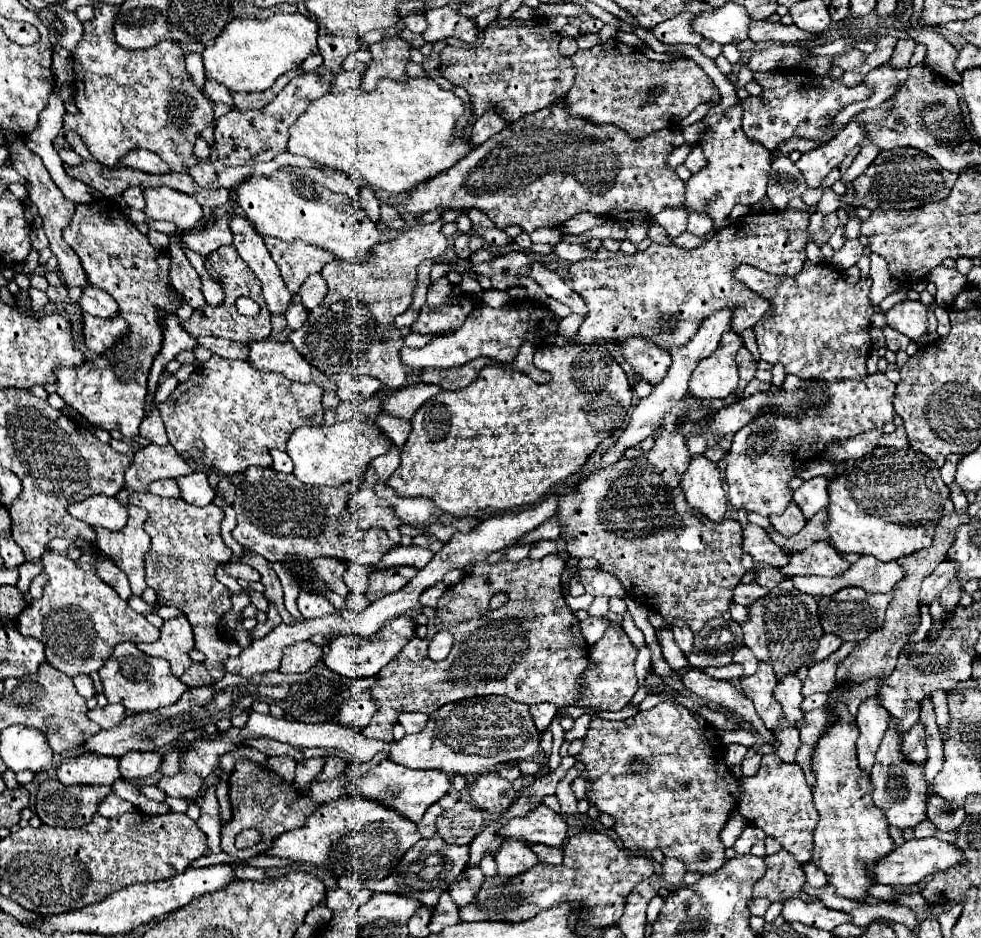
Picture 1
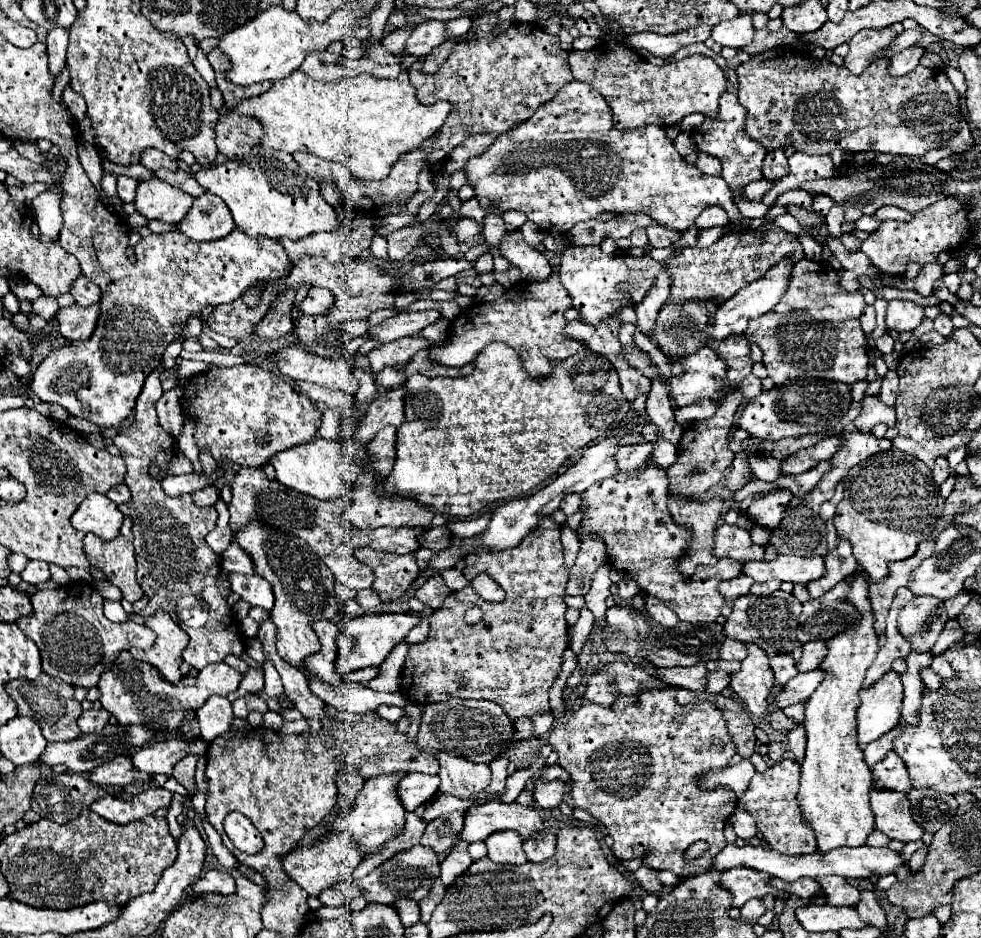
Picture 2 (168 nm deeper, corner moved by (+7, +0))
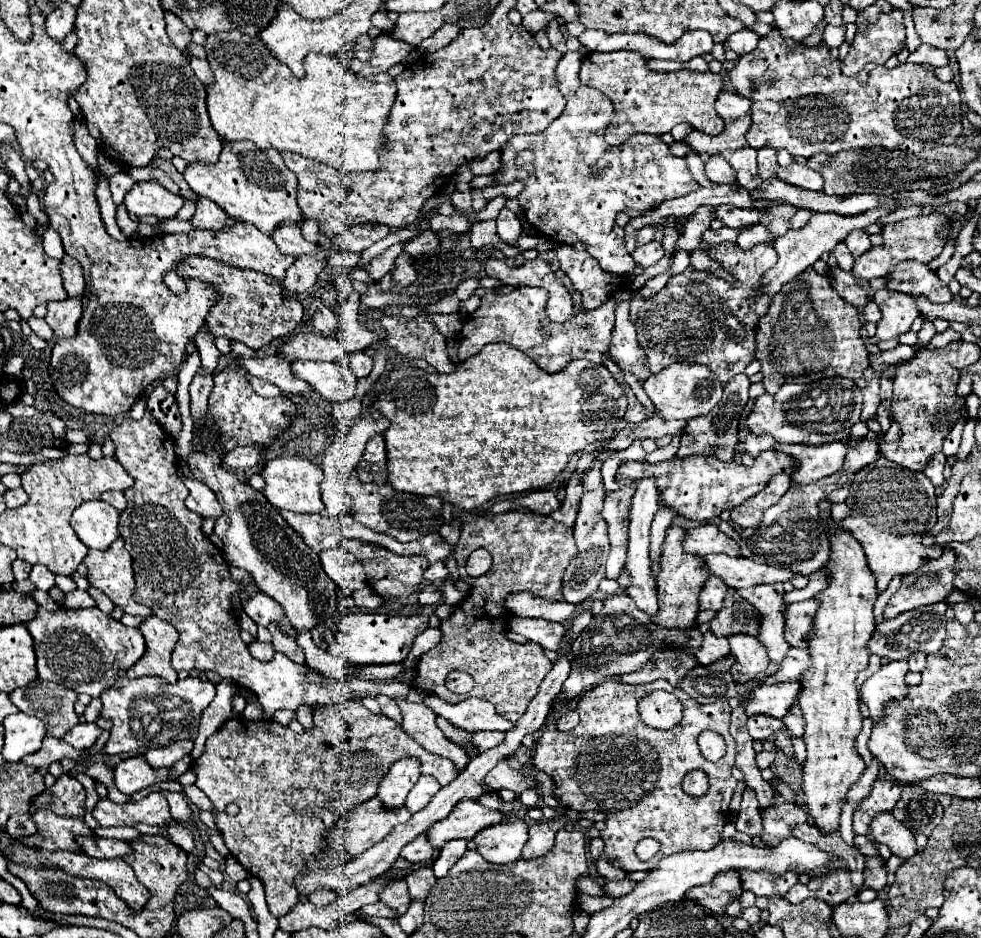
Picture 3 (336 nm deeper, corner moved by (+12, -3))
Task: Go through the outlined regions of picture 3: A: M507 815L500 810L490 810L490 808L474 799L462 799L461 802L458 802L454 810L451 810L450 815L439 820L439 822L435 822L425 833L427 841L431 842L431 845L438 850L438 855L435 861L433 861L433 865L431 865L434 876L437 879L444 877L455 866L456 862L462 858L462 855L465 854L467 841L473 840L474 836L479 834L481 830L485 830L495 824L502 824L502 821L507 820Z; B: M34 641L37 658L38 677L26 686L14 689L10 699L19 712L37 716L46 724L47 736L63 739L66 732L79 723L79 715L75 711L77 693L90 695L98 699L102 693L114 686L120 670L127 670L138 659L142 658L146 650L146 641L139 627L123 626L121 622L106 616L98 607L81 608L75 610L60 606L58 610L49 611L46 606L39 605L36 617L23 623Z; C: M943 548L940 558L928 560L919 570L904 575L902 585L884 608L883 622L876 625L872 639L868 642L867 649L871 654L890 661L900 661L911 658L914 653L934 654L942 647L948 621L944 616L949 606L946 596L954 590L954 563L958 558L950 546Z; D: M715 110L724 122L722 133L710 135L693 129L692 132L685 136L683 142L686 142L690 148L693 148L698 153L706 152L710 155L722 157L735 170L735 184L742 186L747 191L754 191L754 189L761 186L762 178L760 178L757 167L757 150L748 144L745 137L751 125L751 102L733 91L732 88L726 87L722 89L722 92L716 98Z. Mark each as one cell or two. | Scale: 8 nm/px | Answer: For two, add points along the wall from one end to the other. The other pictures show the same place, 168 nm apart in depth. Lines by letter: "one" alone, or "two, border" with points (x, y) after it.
A: two, border (466, 841), (457, 838), (448, 841), (438, 850)
B: two, border (38, 677), (59, 683), (77, 692)
C: two, border (945, 601), (920, 605), (916, 608), (900, 612), (894, 617), (884, 619)
D: one

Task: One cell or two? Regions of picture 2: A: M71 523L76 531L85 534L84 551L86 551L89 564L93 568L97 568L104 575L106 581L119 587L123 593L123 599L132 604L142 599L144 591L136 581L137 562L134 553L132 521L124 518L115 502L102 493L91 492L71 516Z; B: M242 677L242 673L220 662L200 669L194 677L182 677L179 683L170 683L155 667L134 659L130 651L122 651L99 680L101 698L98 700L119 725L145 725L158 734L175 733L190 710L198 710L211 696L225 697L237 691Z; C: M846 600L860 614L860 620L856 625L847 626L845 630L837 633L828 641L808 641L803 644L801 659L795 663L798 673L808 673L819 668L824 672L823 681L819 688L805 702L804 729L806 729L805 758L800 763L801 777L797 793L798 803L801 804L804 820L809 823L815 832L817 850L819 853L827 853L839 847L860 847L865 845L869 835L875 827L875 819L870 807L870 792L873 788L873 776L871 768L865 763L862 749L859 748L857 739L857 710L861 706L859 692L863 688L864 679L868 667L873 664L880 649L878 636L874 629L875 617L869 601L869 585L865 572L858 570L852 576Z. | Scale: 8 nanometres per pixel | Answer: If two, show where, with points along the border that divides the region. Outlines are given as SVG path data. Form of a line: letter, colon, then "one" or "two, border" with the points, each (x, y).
A: two, border (124, 518), (118, 533), (109, 541), (104, 541), (93, 533), (85, 534)
B: one
C: two, border (826, 642), (826, 653), (818, 667)

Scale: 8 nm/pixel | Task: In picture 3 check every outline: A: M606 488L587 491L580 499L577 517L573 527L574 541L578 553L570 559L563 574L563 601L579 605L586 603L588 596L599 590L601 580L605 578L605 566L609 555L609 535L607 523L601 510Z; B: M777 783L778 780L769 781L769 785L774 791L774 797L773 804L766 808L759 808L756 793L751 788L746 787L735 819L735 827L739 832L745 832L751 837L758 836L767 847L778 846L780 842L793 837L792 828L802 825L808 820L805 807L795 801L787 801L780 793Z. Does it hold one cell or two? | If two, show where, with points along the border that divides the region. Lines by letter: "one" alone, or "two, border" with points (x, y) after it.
A: one
B: two, border (759, 808), (762, 827), (759, 837)

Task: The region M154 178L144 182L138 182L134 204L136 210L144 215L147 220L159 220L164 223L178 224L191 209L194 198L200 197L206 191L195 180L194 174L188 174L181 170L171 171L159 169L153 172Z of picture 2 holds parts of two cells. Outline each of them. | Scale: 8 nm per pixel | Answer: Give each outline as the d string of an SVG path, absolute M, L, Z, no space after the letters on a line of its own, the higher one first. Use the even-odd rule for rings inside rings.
M159 169L153 172L154 178L159 178L165 183L169 183L176 189L184 191L191 195L191 197L197 198L203 195L206 191L201 187L198 181L195 180L194 174L188 174L181 170L171 171L168 169Z
M159 178L138 182L134 204L147 220L178 224L193 205L194 197Z

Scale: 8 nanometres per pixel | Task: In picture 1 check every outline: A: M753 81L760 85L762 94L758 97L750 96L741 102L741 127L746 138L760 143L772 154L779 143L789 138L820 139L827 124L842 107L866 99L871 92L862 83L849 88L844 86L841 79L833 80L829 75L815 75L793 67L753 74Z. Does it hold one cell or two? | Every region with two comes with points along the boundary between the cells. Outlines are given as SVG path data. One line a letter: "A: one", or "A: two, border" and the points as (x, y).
A: one

